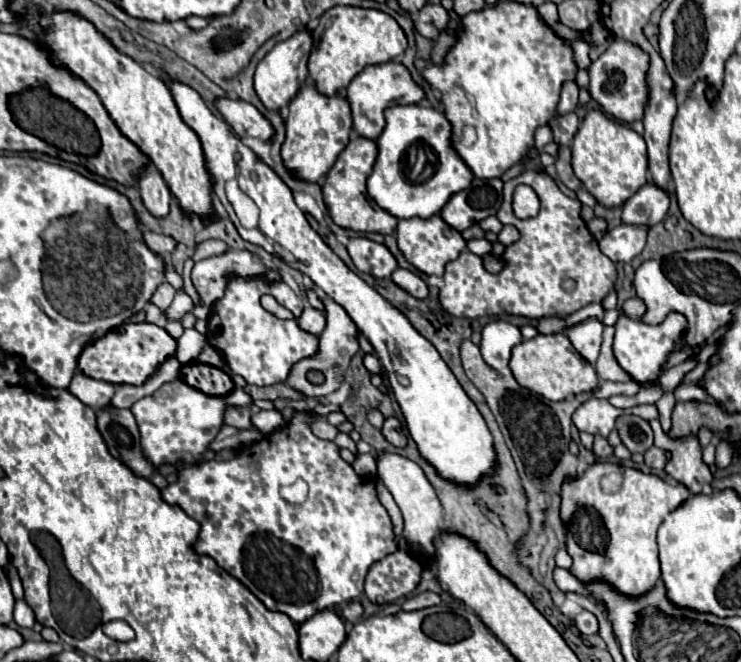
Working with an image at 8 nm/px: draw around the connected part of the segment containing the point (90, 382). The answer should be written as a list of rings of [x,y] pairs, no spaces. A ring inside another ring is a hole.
[[[76,369],[68,391],[70,391],[74,397],[78,397],[84,405],[88,405],[88,407],[92,407],[94,411],[98,411],[98,409],[102,409],[104,405],[108,405],[108,401],[112,399],[112,395],[114,395],[116,389],[114,389],[112,383],[96,381],[96,379],[84,375],[80,369]]]

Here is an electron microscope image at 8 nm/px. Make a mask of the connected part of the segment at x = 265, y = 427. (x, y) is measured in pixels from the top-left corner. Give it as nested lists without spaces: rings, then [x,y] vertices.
[[[276,409],[274,411],[260,411],[256,417],[252,417],[252,425],[258,431],[262,431],[264,435],[268,435],[272,431],[278,431],[280,423],[282,423],[282,415]]]

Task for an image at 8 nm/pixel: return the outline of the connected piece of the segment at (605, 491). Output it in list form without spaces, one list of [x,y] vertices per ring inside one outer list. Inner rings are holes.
[[[596,461],[582,475],[566,479],[562,485],[562,517],[572,517],[572,521],[570,525],[562,523],[568,527],[566,549],[574,561],[570,571],[582,581],[604,579],[630,597],[646,593],[660,579],[656,529],[688,497],[690,491],[682,483],[672,485],[658,475],[606,461]],[[608,477],[610,483],[606,483]],[[580,507],[592,507],[600,515],[592,513],[592,509],[578,513]]]

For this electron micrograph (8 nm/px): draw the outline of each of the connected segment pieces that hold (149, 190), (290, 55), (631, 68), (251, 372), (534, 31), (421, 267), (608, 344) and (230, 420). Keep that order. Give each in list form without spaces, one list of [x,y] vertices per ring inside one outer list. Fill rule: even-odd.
[[[148,165],[142,179],[140,179],[140,197],[144,201],[144,207],[158,219],[168,217],[170,213],[170,201],[172,193],[160,175],[160,171],[154,165]]]
[[[304,27],[296,31],[290,39],[276,43],[272,51],[258,63],[254,73],[254,89],[260,101],[266,105],[266,109],[278,111],[286,103],[290,103],[290,99],[298,93],[300,85],[304,85],[304,81],[308,79],[308,57],[312,53],[312,47],[314,47],[312,31]]]
[[[614,39],[610,47],[596,61],[592,61],[592,65],[588,67],[588,75],[588,91],[606,113],[622,123],[632,123],[644,117],[644,109],[648,105],[648,53],[636,49],[636,45],[628,45],[628,41]]]
[[[226,275],[226,291],[212,305],[212,313],[208,319],[208,343],[224,357],[228,373],[240,375],[248,385],[274,385],[286,383],[288,373],[296,361],[304,357],[314,357],[316,349],[320,349],[320,341],[316,335],[300,329],[298,317],[304,309],[302,297],[298,297],[284,281],[268,281],[264,277],[240,277]],[[270,293],[282,307],[292,311],[292,319],[278,319],[274,313],[266,311],[260,305],[260,297]]]
[[[498,1],[494,7],[488,5],[488,9],[462,17],[462,25],[464,27],[456,35],[458,41],[450,49],[446,63],[440,67],[432,65],[424,69],[422,75],[428,79],[432,89],[442,93],[444,113],[454,127],[452,143],[464,163],[476,177],[502,177],[534,145],[534,131],[546,125],[548,119],[556,113],[560,87],[564,81],[576,77],[578,67],[572,59],[572,49],[554,35],[554,31],[538,17],[534,7],[514,1]],[[462,127],[476,129],[476,141],[470,147],[462,143]]]
[[[438,215],[428,217],[428,219],[422,219],[422,217],[402,219],[396,229],[396,239],[398,239],[398,247],[404,253],[404,257],[418,271],[422,271],[426,275],[444,275],[446,263],[454,261],[466,249],[464,237],[456,229],[446,225]]]
[[[606,327],[604,329],[604,341],[602,341],[602,349],[600,349],[600,357],[594,365],[596,373],[600,379],[610,379],[610,381],[630,381],[628,373],[624,373],[624,369],[620,369],[614,353],[612,353],[612,337],[614,337],[614,327]]]
[[[228,405],[226,411],[224,411],[224,423],[232,425],[236,429],[252,429],[252,425],[250,425],[250,409]]]

